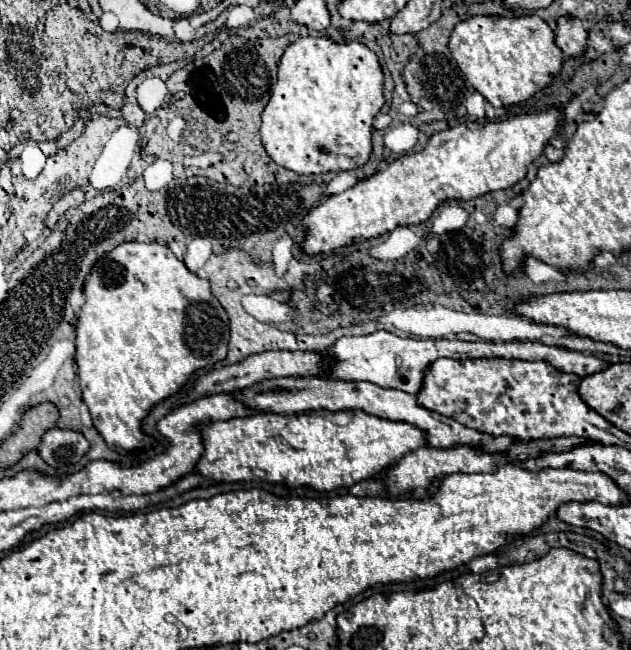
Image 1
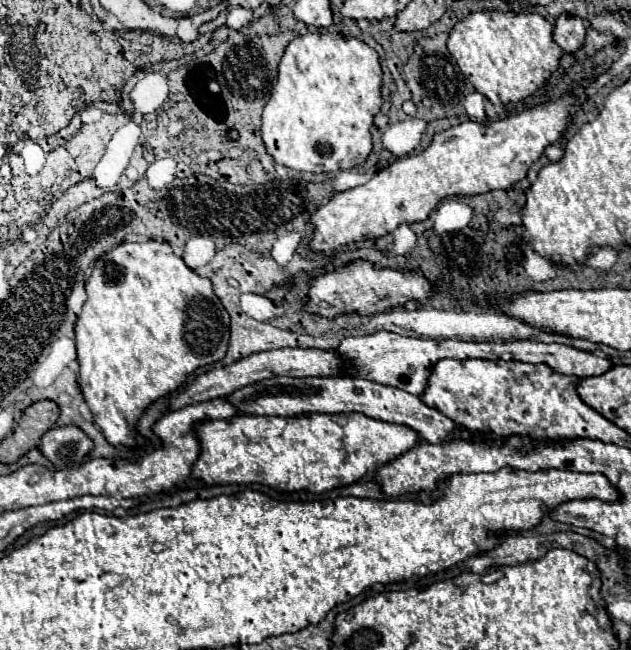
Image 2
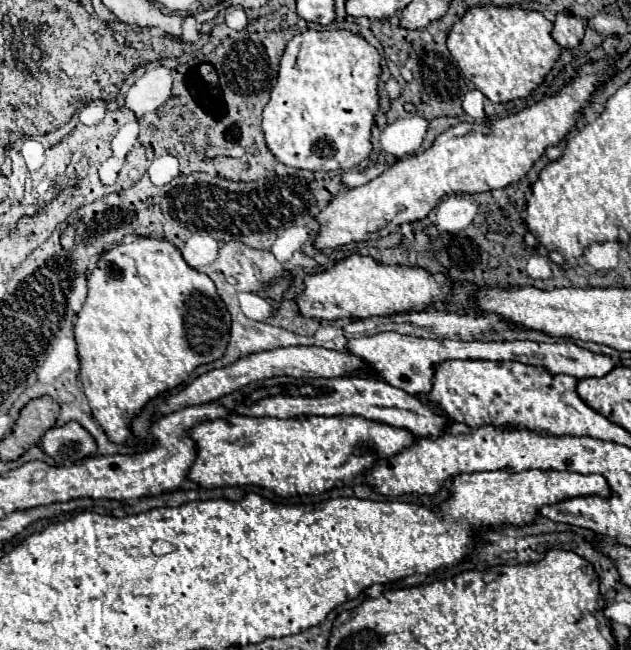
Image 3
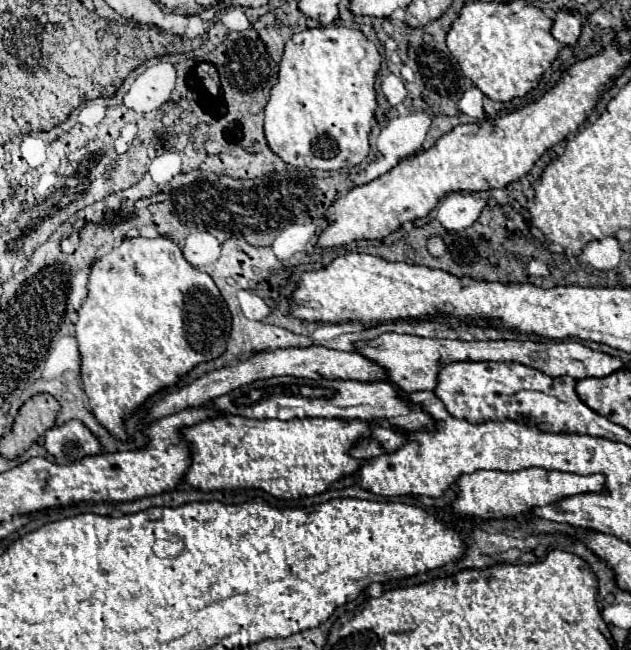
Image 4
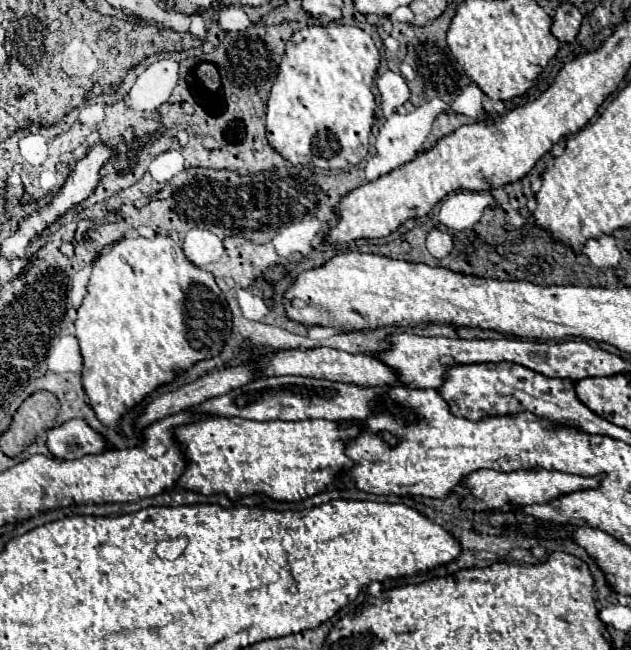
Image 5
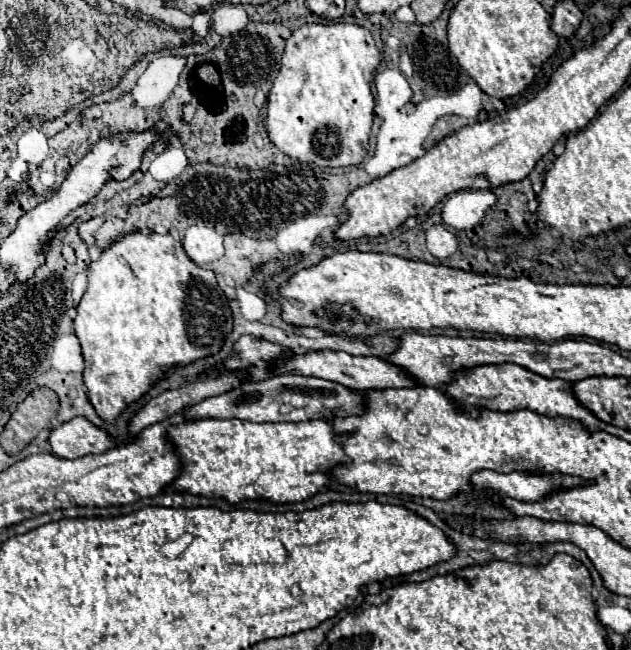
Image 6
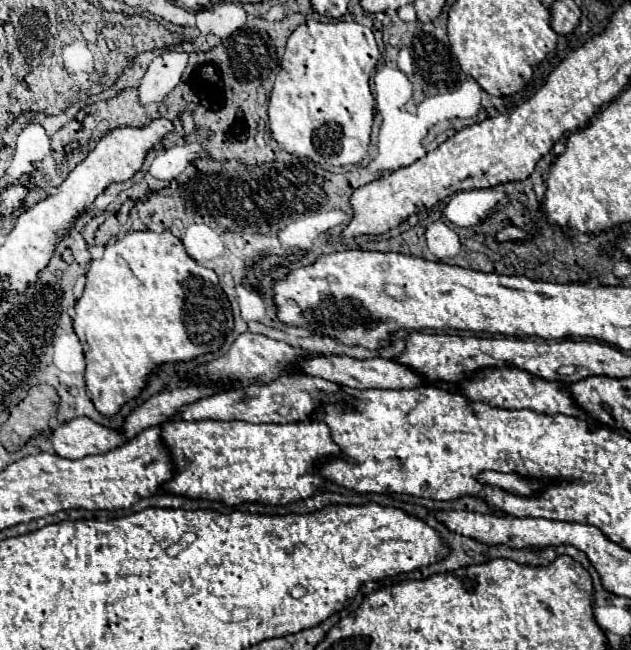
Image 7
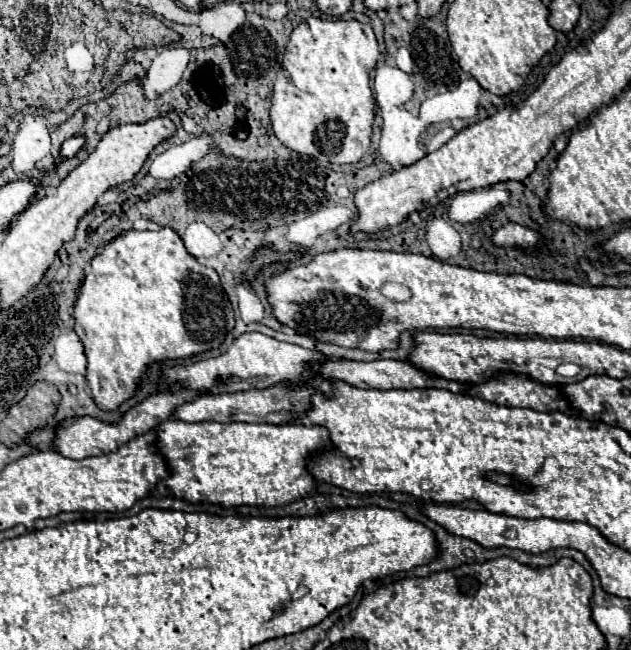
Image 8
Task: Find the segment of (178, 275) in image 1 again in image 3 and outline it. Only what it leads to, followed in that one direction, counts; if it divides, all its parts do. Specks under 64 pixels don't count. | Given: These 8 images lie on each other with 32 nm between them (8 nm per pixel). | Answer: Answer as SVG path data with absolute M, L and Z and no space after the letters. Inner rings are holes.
M138 238L108 250L88 276L88 298L78 312L74 326L80 378L92 416L112 442L124 444L130 438L128 422L154 396L178 386L200 366L218 360L226 352L230 336L230 314L216 292L214 282L186 264L180 250L168 240Z

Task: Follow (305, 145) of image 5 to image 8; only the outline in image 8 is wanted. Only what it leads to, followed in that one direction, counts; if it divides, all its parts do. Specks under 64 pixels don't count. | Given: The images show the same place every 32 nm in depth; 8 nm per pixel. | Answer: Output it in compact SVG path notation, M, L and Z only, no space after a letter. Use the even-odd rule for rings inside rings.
M310 16L298 24L286 46L282 60L282 70L274 82L274 96L270 106L270 118L276 138L290 150L308 154L314 160L332 164L352 164L358 162L370 148L372 122L376 100L370 90L370 72L376 68L380 58L378 42L370 24L358 20L322 20Z

